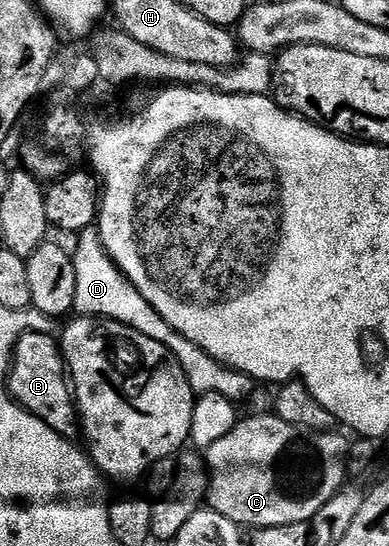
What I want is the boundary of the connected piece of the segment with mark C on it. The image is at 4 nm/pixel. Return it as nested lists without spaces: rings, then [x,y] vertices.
[[[272,413],[267,415],[249,415],[242,418],[235,425],[235,429],[231,429],[231,433],[227,433],[227,437],[221,438],[220,441],[215,441],[215,445],[211,445],[207,449],[207,466],[210,474],[209,494],[207,496],[208,506],[212,511],[227,517],[242,529],[282,527],[283,525],[295,525],[296,523],[309,523],[315,517],[315,513],[319,513],[319,509],[323,509],[323,505],[327,505],[327,501],[331,501],[331,497],[335,497],[335,493],[339,493],[339,489],[345,486],[347,482],[345,467],[347,468],[350,440],[348,438],[344,439],[343,436],[337,434],[336,430],[308,431],[302,427],[287,425],[287,421],[283,421]]]

